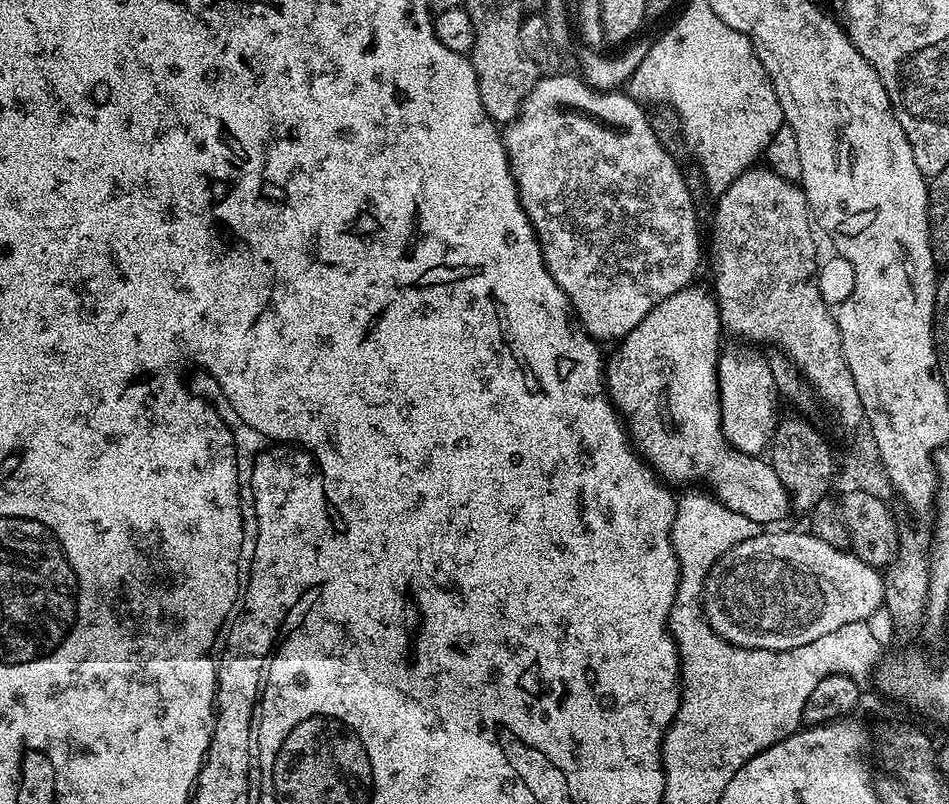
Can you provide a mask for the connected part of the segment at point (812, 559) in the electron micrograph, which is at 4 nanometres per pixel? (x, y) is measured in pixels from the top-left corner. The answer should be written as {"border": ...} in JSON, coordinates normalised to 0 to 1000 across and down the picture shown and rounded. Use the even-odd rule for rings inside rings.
{"border":[[[801,659],[793,667],[785,667],[783,672],[777,673],[771,682],[763,685],[763,690],[756,697],[753,704],[742,719],[740,738],[742,766],[746,770],[746,777],[761,794],[768,796],[770,801],[777,801],[783,806],[798,806],[799,808],[832,808],[841,803],[849,803],[854,799],[858,799],[858,794],[866,794],[866,789],[875,789],[900,771],[914,772],[915,765],[926,751],[929,751],[934,726],[928,713],[924,708],[918,706],[913,699],[905,697],[901,687],[875,679],[875,674],[866,674],[866,669],[856,665],[851,659],[847,659],[847,662],[813,660],[818,659]]]}

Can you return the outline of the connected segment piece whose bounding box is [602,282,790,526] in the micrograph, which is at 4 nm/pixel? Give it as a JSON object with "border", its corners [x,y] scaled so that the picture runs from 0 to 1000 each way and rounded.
{"border":[[[730,351],[725,357],[714,361],[714,366],[706,366],[706,371],[698,371],[698,376],[693,376],[693,381],[689,381],[689,386],[685,386],[685,391],[681,391],[681,396],[677,396],[677,400],[672,400],[672,405],[668,405],[668,410],[664,410],[664,415],[660,415],[656,423],[648,429],[649,439],[642,448],[640,444],[639,456],[634,463],[634,471],[645,506],[655,519],[655,527],[660,534],[660,542],[667,558],[669,558],[674,571],[691,588],[692,593],[701,603],[736,602],[731,604],[741,604],[750,617],[756,622],[760,622],[769,634],[773,634],[778,639],[790,644],[798,654],[813,654],[817,653],[813,652],[817,647],[824,646],[828,639],[831,641],[832,628],[830,626],[830,612],[824,604],[820,590],[816,590],[812,576],[806,568],[805,572],[801,568],[804,566],[793,565],[791,561],[784,561],[784,558],[772,551],[765,541],[764,524],[760,519],[761,435],[759,435],[759,413],[761,414],[759,381],[753,367],[747,359],[745,363],[738,354],[738,351]]]}

